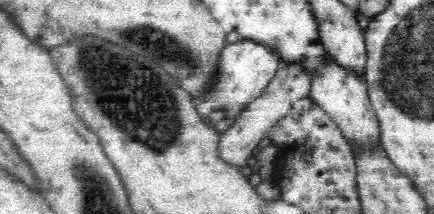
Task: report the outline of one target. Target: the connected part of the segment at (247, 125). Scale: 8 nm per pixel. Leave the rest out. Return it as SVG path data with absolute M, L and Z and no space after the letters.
M280 64L275 77L265 92L250 103L250 107L238 117L238 121L232 127L220 134L218 154L220 154L222 160L230 165L246 166L248 158L253 156L252 150L257 147L256 145L258 145L260 139L264 137L268 127L274 126L278 119L281 119L292 108L292 103L296 99L302 97L302 95L307 95L310 91L311 76L302 67Z

